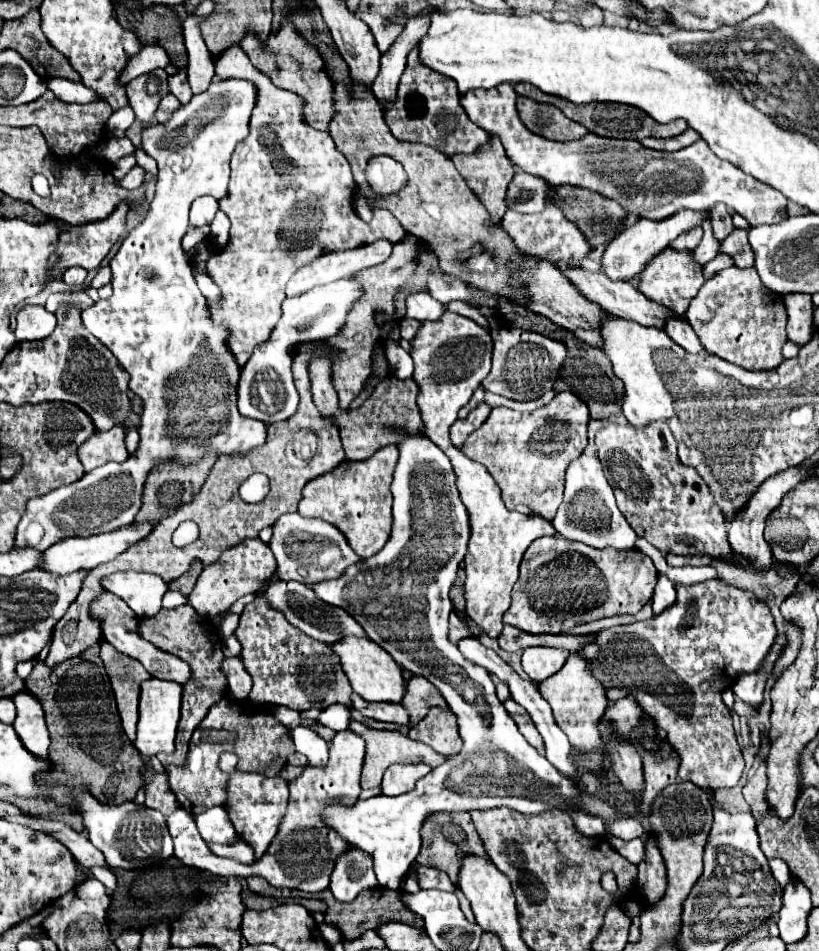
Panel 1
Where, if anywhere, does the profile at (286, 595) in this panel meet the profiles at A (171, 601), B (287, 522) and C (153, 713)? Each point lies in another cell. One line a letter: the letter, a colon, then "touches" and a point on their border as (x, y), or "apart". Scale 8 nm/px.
A: apart
B: touches (291, 580)
C: apart

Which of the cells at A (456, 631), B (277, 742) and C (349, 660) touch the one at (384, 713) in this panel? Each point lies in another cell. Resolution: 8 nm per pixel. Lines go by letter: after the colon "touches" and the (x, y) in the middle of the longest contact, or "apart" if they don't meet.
A: apart
B: apart
C: touches (376, 702)

